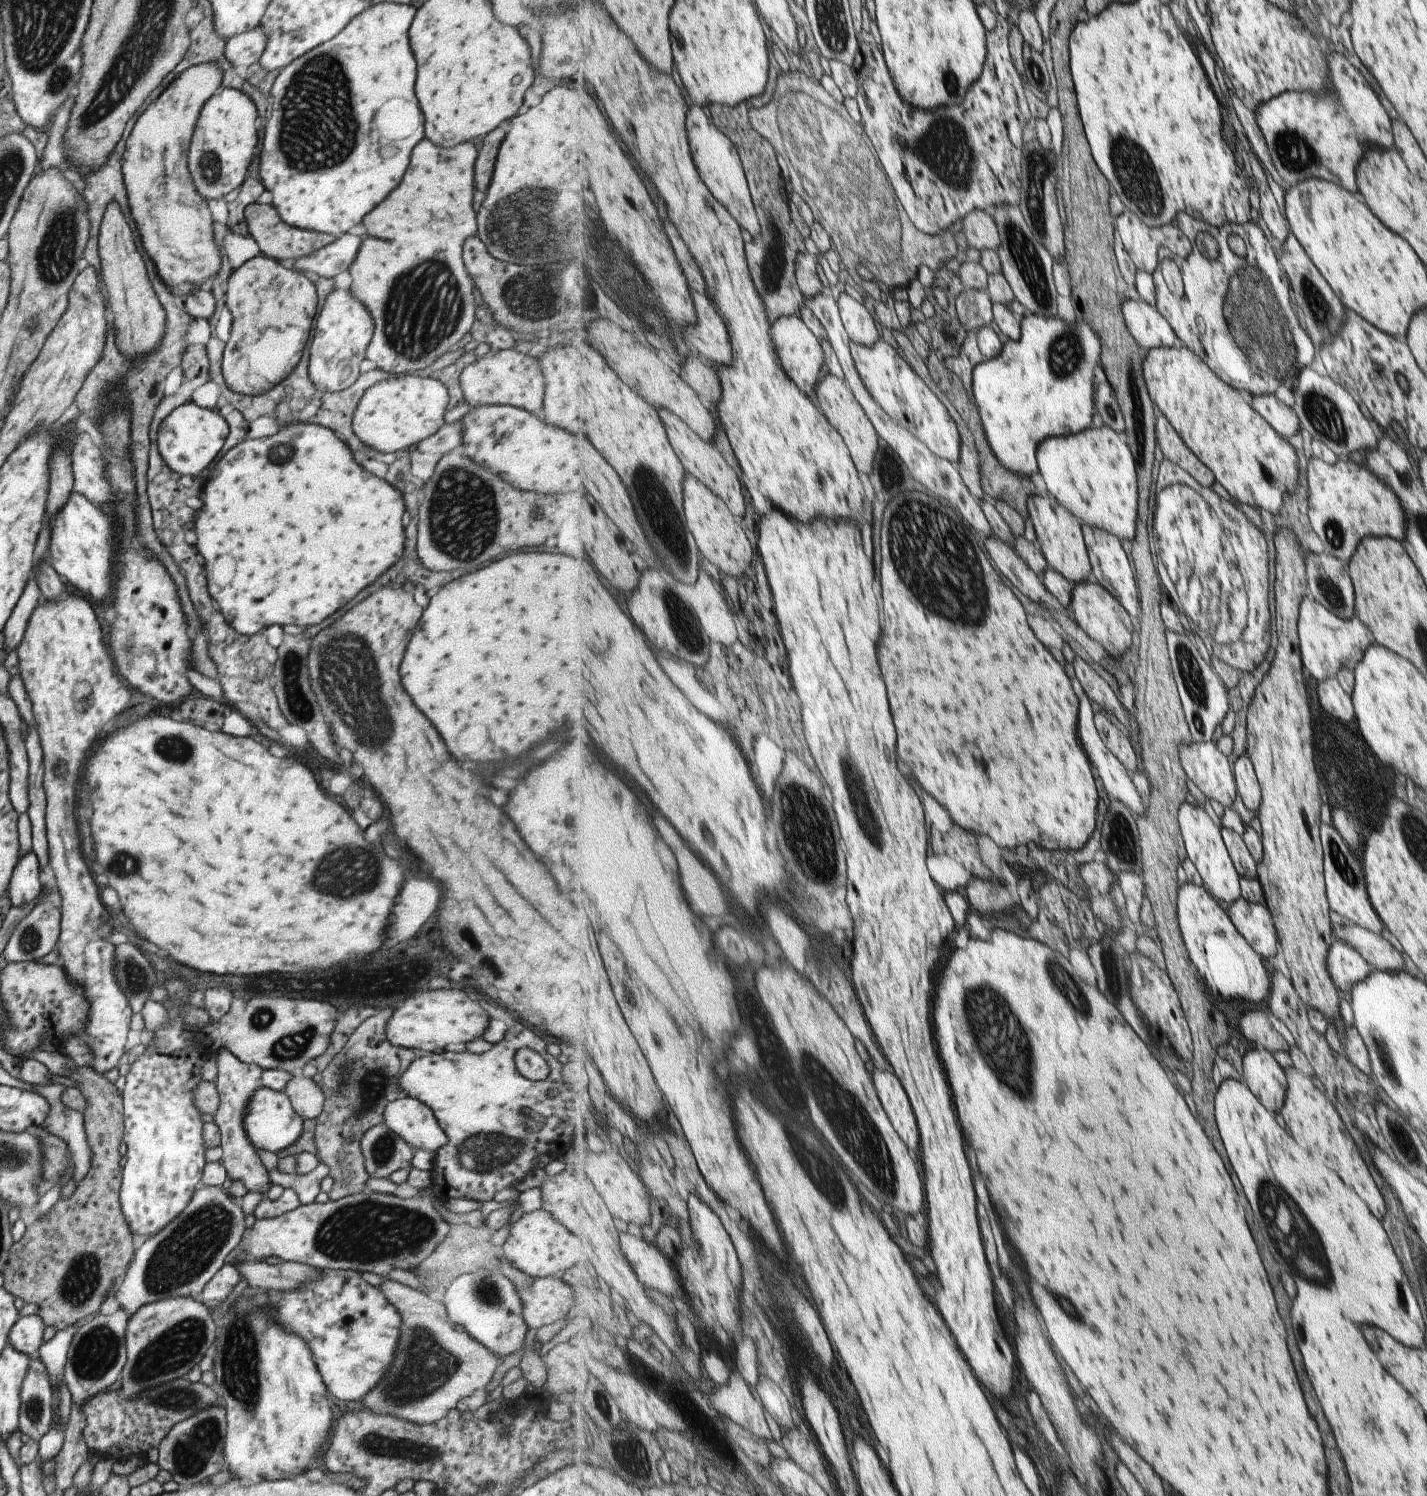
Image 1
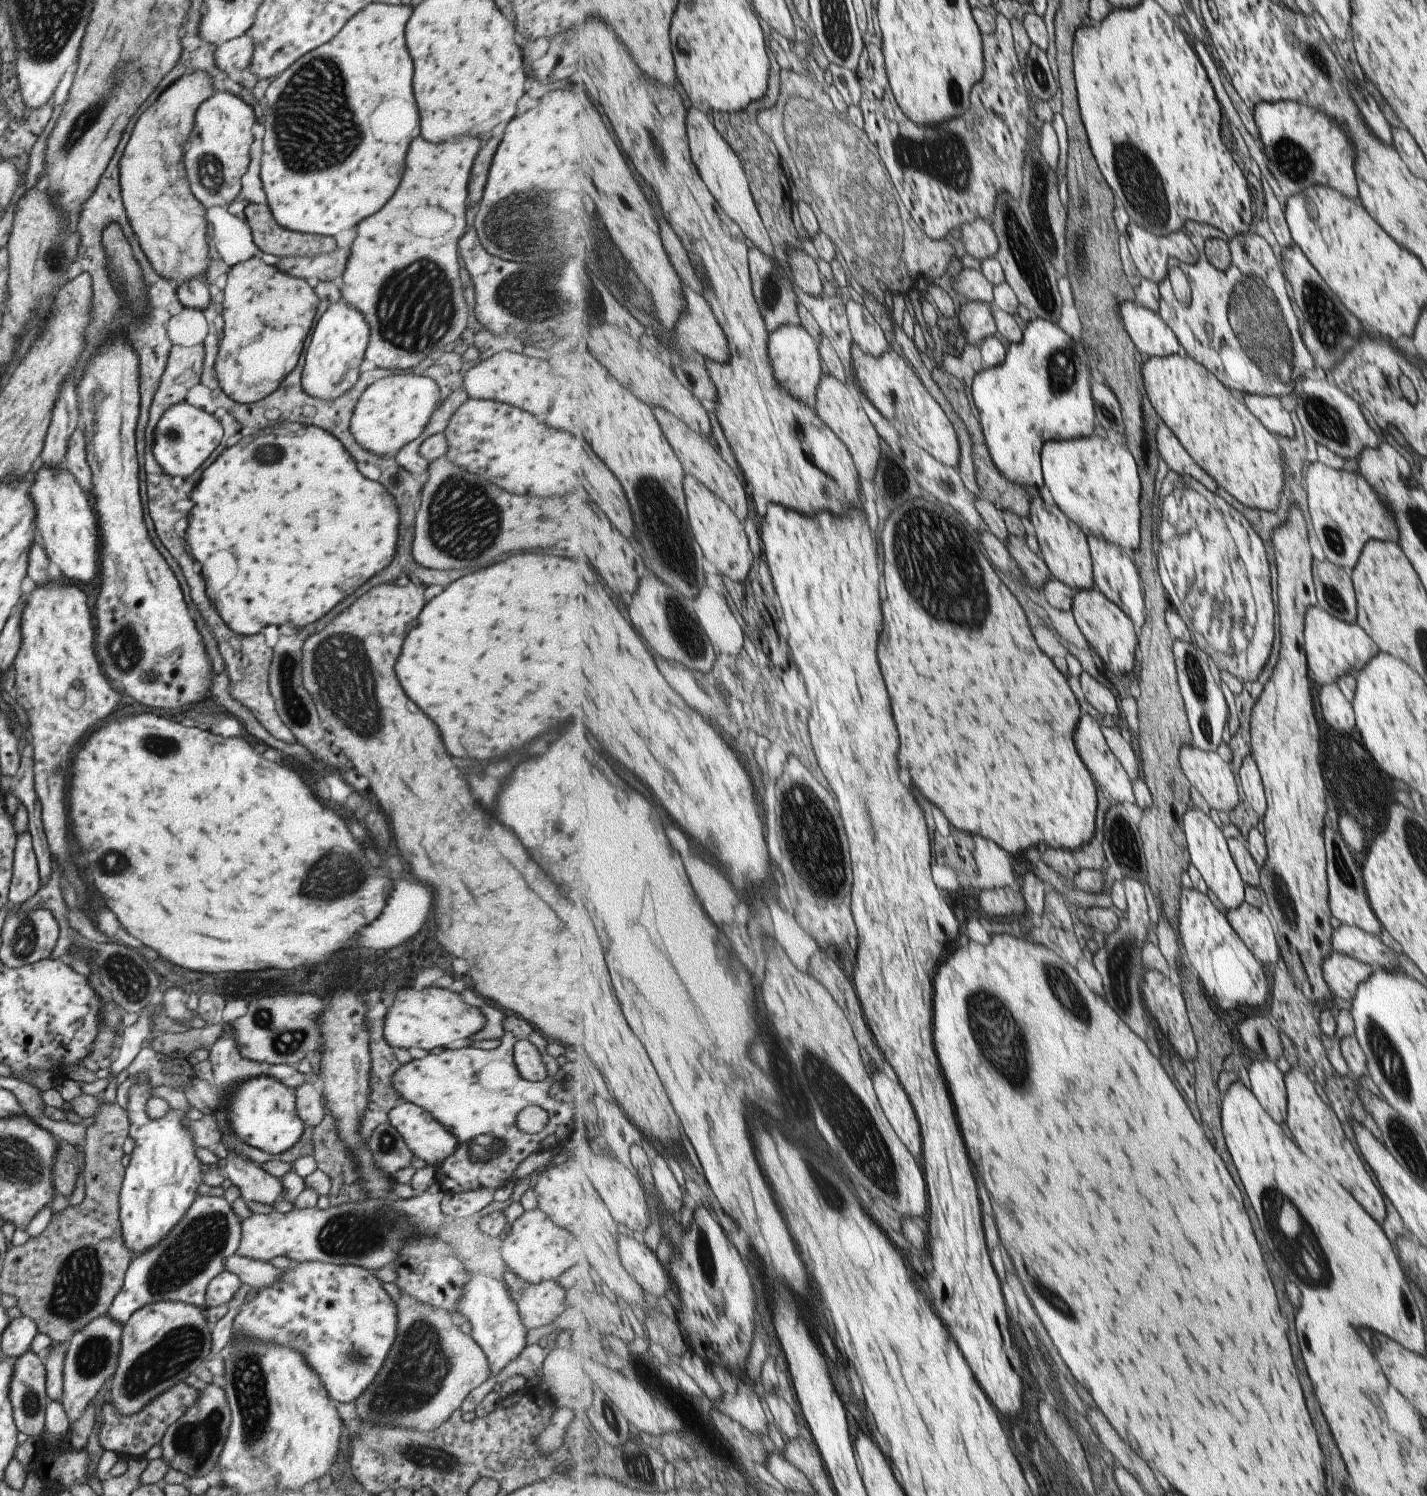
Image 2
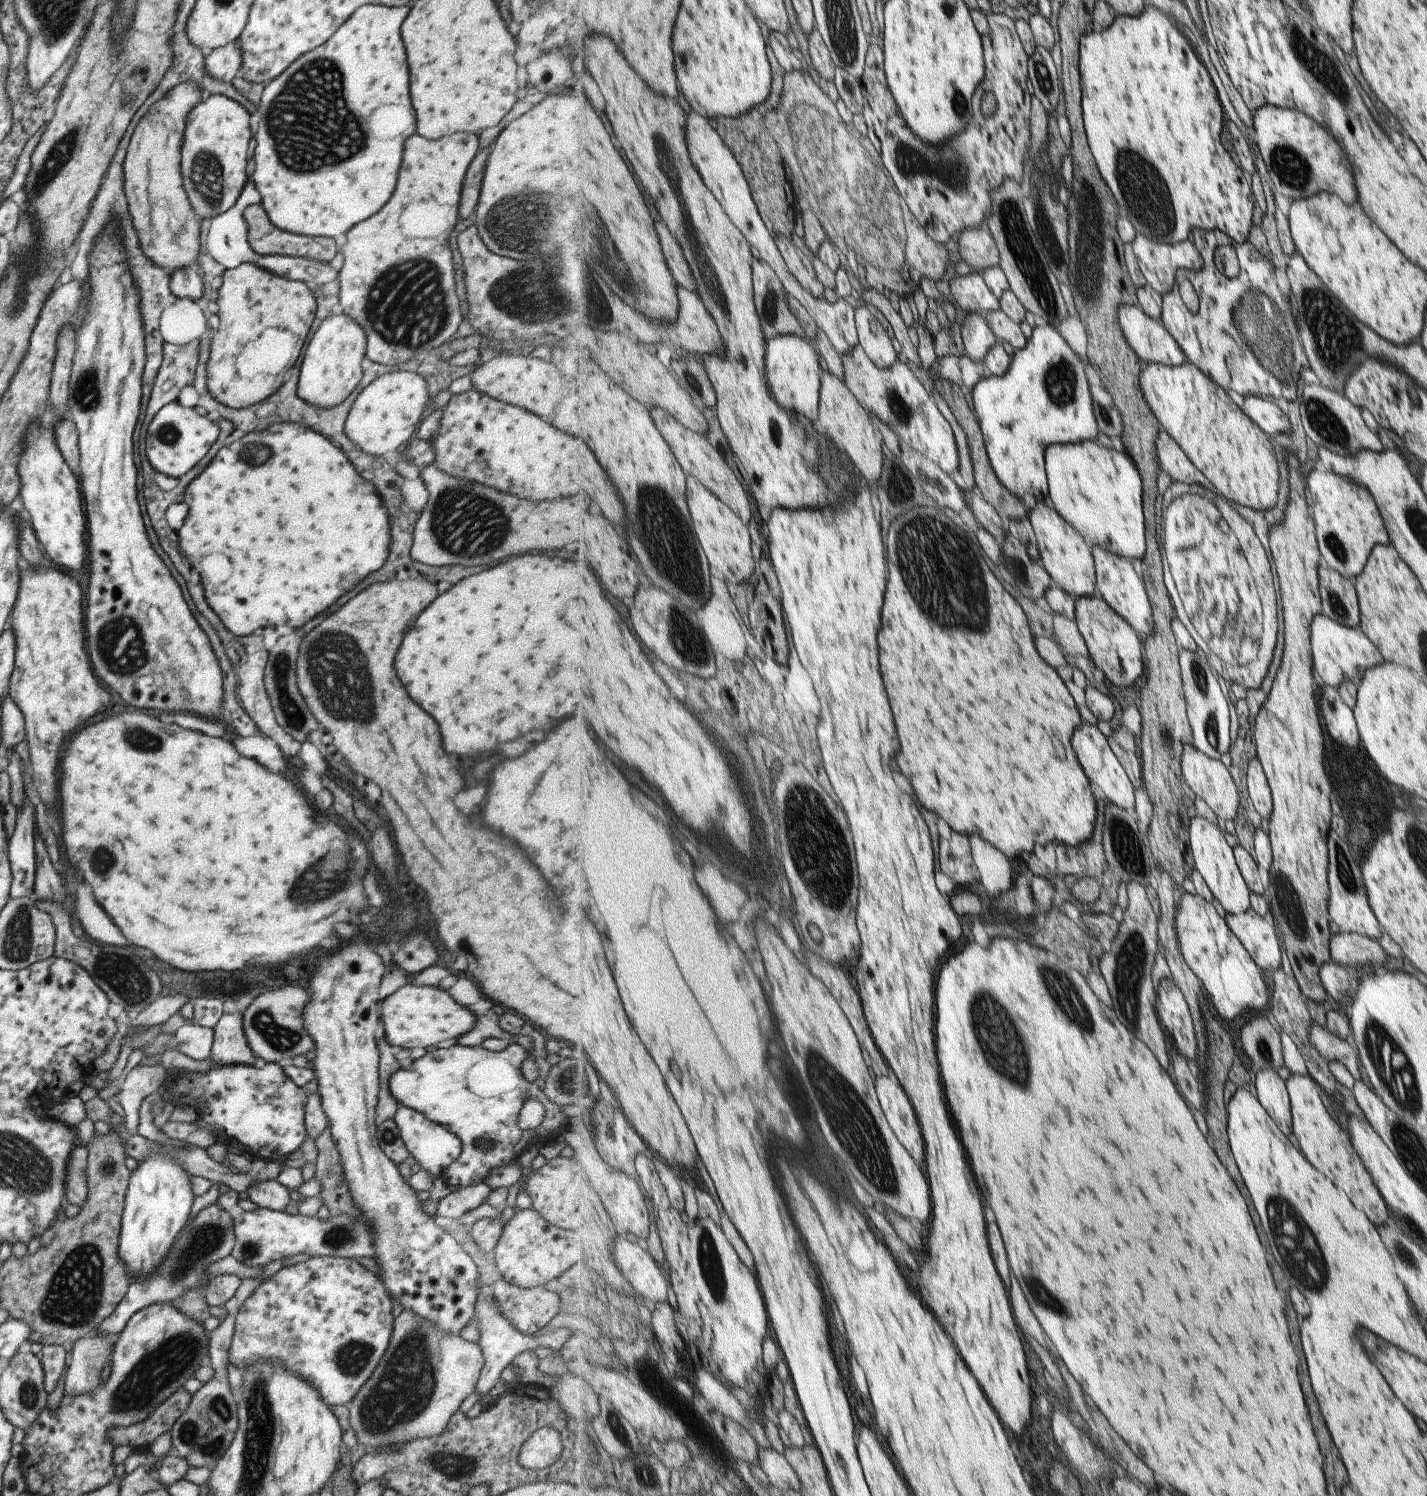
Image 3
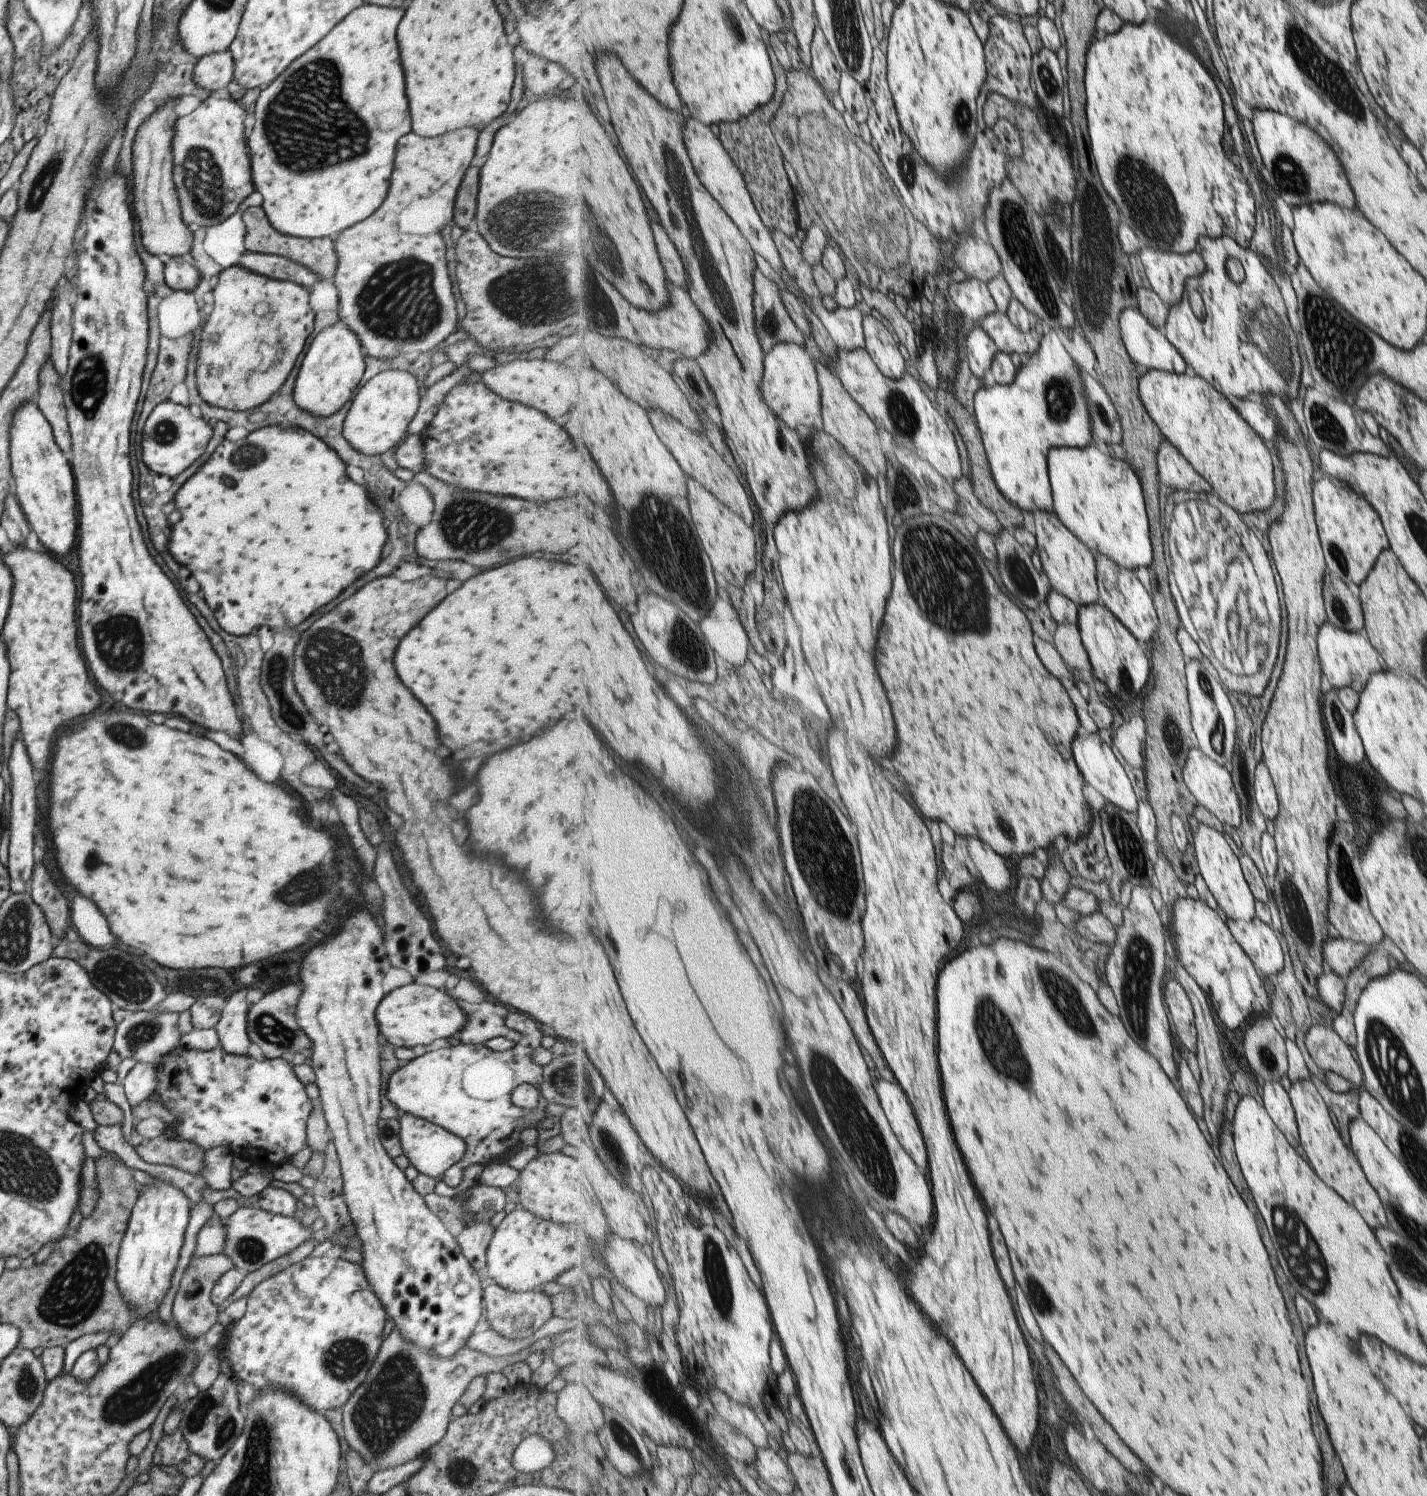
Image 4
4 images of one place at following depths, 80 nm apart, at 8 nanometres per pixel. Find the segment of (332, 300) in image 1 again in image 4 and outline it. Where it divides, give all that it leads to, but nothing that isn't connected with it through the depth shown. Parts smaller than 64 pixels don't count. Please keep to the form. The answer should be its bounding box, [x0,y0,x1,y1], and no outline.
[292,320,364,419]

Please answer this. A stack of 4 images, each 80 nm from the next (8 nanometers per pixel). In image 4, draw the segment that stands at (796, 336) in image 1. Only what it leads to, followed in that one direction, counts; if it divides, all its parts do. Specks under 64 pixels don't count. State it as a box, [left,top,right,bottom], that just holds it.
[762,343,824,431]

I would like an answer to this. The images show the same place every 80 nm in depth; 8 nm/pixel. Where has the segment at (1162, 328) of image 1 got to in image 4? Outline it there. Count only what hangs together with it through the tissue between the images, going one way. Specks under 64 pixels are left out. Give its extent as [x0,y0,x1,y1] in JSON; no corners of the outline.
[1120,308,1190,374]

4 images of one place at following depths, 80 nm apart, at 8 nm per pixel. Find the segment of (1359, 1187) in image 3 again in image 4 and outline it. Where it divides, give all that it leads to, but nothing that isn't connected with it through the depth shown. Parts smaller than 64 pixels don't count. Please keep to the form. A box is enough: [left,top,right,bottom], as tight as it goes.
[1288,1080,1387,1228]

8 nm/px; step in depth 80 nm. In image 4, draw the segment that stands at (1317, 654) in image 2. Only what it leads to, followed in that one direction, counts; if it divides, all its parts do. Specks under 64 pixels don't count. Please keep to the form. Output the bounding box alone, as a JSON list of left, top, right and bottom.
[1318,622,1388,694]

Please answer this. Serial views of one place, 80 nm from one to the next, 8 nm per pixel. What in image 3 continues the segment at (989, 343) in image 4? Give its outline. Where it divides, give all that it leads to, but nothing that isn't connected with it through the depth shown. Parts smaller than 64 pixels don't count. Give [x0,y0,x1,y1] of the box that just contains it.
[962,312,998,362]

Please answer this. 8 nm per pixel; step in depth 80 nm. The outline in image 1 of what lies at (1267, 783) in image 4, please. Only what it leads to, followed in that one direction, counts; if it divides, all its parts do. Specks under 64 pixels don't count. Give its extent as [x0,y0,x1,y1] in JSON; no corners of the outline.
[1234,755,1260,812]

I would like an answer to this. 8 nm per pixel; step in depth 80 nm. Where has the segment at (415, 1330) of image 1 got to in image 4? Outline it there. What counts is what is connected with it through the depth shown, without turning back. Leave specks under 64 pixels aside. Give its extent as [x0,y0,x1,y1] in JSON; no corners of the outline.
[339,1328,545,1473]

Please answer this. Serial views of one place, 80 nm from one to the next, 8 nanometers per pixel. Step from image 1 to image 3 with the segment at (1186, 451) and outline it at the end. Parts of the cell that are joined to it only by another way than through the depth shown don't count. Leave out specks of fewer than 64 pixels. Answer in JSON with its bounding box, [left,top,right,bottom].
[1156,428,1216,492]

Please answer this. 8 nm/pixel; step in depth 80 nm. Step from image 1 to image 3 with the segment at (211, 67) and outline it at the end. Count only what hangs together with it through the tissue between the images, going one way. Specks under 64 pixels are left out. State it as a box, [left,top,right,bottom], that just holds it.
[122,83,200,273]

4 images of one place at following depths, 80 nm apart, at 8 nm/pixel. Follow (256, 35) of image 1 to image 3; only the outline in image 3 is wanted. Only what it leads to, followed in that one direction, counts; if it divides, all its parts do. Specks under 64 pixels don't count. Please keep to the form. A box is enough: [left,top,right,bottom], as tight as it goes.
[204,40,242,83]

